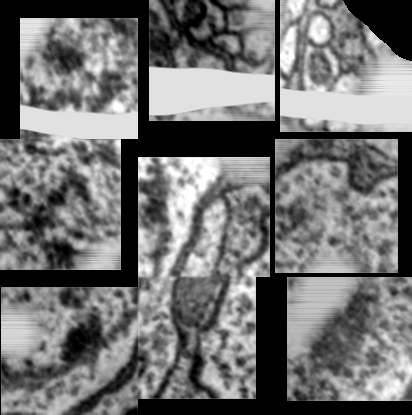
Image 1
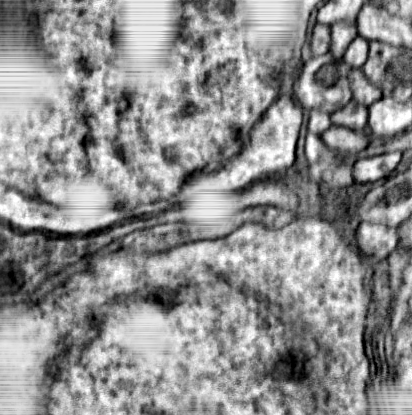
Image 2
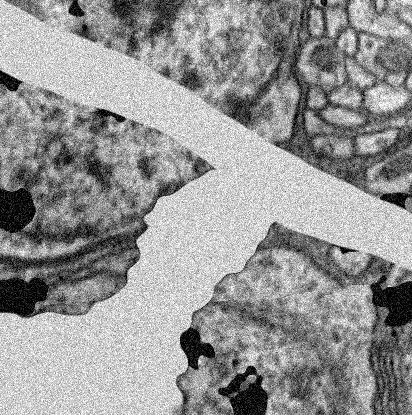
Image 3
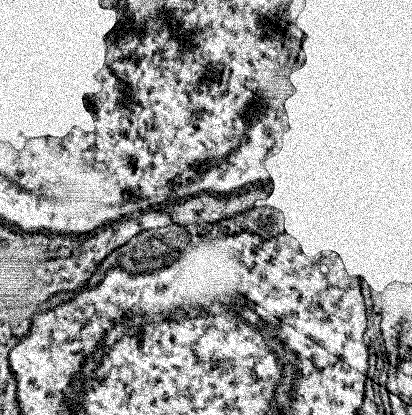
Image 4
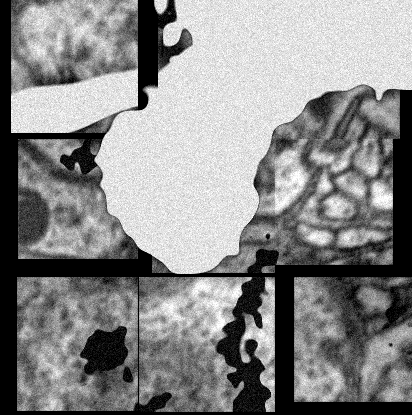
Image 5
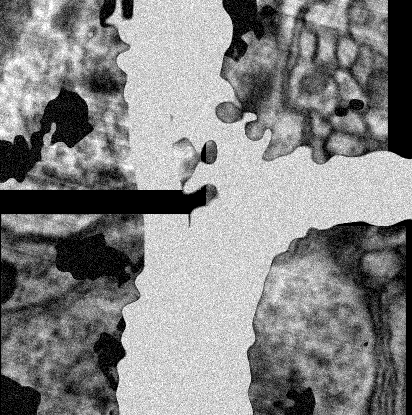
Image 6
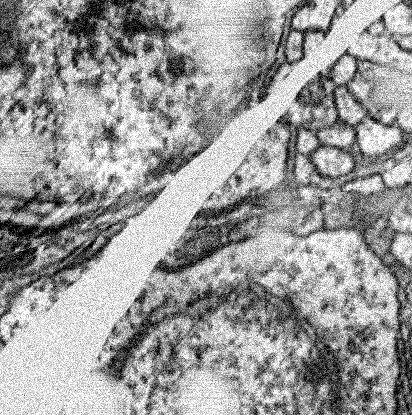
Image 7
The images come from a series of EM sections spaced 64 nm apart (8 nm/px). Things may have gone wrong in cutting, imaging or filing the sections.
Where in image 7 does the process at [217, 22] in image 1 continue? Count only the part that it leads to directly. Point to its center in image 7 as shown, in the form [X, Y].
[309, 101]

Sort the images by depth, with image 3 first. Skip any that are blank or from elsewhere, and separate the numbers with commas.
3, 2, 7, 4, 6, 5, 1

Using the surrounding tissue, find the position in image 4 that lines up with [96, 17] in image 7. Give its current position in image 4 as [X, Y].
[132, 25]

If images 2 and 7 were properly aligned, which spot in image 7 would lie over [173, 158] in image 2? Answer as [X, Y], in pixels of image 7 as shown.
[139, 152]

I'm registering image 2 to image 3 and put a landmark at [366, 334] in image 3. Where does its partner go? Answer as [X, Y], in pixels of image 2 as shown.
[360, 318]

